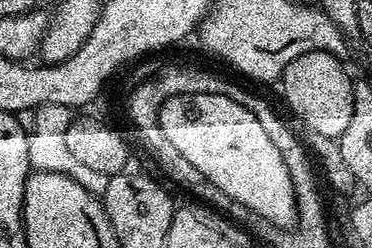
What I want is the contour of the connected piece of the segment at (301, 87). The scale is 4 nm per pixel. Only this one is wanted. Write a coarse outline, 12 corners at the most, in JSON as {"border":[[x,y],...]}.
{"border":[[298,55],[282,78],[296,117],[339,139],[354,115],[341,58]]}

